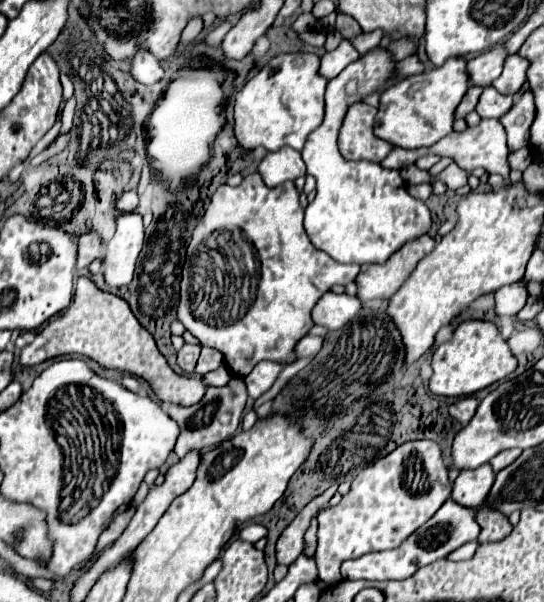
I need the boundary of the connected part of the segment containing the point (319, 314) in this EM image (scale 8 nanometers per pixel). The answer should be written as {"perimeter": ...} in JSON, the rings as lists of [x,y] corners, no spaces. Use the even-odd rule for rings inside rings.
{"perimeter":[[[327,292],[313,306],[311,318],[313,318],[315,324],[325,326],[327,330],[339,330],[341,326],[345,326],[347,322],[351,322],[357,316],[359,310],[361,310],[361,302],[355,296]]]}

